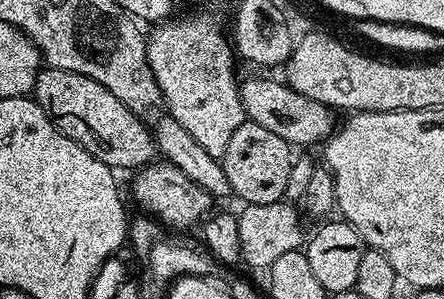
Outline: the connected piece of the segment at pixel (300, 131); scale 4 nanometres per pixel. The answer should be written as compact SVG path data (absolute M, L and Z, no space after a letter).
M249 77L240 82L241 102L246 118L259 123L259 127L267 127L267 131L279 135L279 139L283 139L290 147L320 146L328 141L335 132L334 110L303 95L284 80L281 81L272 81L269 77Z

